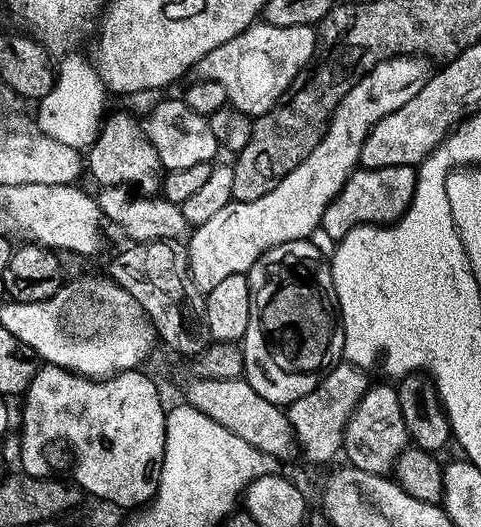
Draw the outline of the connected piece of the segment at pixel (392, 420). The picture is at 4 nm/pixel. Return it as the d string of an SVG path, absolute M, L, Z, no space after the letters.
M371 384L346 424L342 448L344 457L350 460L347 462L360 471L389 474L395 468L398 456L408 448L409 441L410 436L404 425L404 415L400 415L397 388L393 384Z

